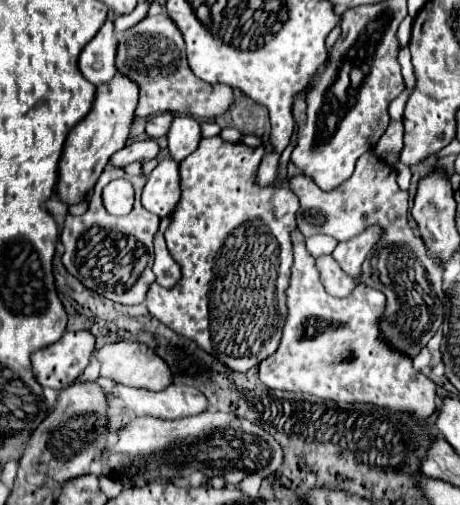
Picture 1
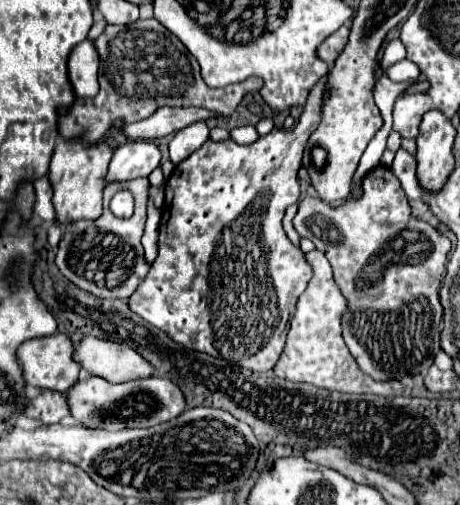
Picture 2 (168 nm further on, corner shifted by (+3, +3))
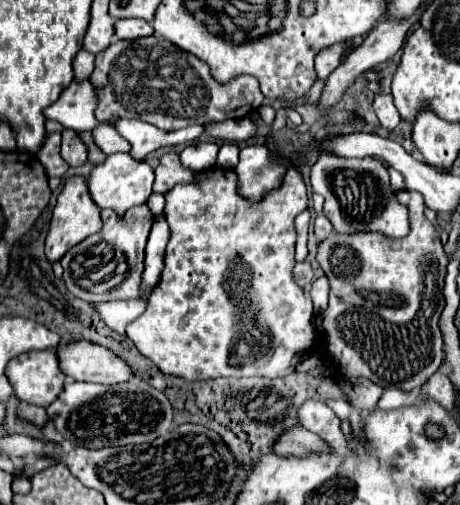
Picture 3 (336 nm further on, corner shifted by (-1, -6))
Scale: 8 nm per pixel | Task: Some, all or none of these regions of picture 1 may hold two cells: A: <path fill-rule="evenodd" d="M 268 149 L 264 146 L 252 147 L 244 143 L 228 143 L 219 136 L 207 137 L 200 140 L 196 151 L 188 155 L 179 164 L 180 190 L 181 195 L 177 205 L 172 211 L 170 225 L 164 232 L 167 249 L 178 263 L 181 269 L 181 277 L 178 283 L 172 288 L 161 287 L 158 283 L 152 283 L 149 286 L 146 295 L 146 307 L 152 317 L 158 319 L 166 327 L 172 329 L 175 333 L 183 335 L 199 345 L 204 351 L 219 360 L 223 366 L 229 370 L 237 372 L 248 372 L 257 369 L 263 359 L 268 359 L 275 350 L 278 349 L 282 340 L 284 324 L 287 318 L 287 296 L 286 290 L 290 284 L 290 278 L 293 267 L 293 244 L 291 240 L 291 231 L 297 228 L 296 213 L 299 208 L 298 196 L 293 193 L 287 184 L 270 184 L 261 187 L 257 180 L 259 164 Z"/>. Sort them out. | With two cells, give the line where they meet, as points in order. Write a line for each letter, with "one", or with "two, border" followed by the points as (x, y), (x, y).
A: one

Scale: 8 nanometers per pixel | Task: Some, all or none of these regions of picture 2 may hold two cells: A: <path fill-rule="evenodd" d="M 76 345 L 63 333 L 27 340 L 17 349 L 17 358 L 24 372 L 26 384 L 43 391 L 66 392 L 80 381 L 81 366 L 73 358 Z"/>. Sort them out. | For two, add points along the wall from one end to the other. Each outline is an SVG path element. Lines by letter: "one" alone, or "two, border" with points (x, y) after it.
A: one

